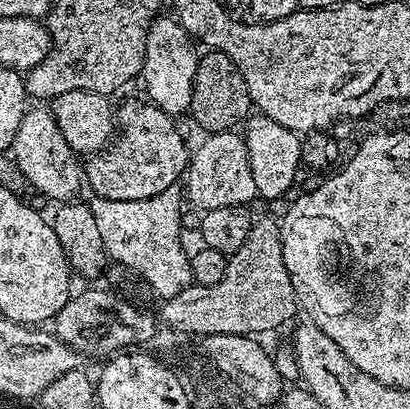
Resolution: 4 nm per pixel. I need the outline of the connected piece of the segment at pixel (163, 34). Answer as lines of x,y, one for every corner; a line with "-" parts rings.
159,17
150,24
144,61
142,62
141,82
146,82
145,98
171,117
189,112
192,101
192,81
196,73
196,65
200,58
200,51
195,40
178,24
173,17

